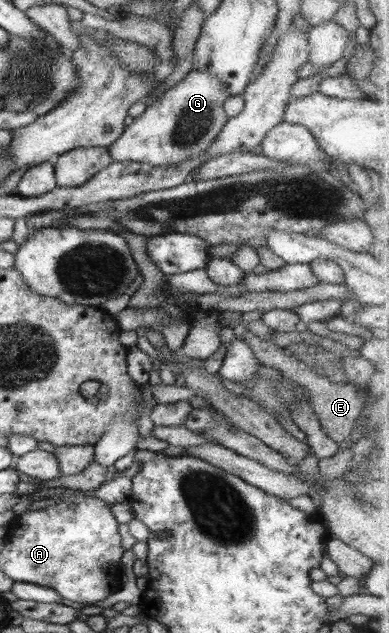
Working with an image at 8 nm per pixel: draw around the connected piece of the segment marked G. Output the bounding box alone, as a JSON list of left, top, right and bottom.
[107,70,230,165]

